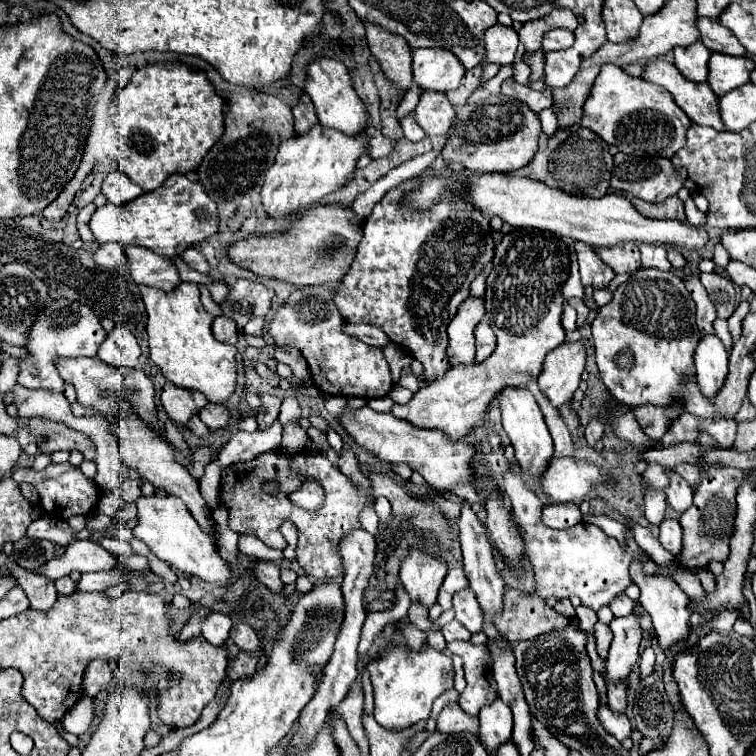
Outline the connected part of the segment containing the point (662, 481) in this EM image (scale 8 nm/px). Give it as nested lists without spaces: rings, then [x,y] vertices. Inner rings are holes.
[[[649,465],[647,471],[641,475],[641,485],[651,485],[655,489],[665,489],[667,487],[667,475],[665,475],[665,467],[659,465]]]

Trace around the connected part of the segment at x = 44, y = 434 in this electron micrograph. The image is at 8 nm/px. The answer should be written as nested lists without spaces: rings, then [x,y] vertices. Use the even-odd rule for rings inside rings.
[[[33,417],[29,429],[33,437],[45,439],[39,441],[43,451],[81,451],[87,461],[95,459],[95,443],[79,431],[67,429],[65,425],[57,425],[53,421],[43,421],[41,417]]]

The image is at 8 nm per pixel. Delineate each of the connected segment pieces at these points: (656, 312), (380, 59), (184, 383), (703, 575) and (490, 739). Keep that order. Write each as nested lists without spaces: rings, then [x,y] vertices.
[[[657,269],[635,271],[629,281],[617,287],[613,301],[601,307],[601,313],[597,313],[597,317],[593,319],[591,329],[599,377],[617,407],[635,409],[645,403],[669,407],[675,403],[673,399],[679,399],[685,413],[715,419],[713,403],[703,397],[697,385],[693,355],[701,341],[701,331],[695,325],[695,303],[691,301],[691,295],[687,293],[679,277],[675,277],[673,273],[661,273]]]
[[[365,23],[367,41],[371,47],[373,57],[381,65],[385,77],[395,83],[399,91],[407,91],[413,85],[413,71],[411,71],[411,47],[407,41],[379,25]]]
[[[181,281],[181,285],[173,291],[163,291],[147,285],[139,285],[139,291],[149,315],[147,333],[151,359],[157,367],[161,367],[165,379],[179,387],[201,391],[209,403],[225,403],[235,391],[237,347],[219,343],[213,337],[213,315],[203,309],[199,301],[199,287],[195,283]]]
[[[699,569],[696,575],[706,592],[712,593],[715,590],[715,576],[707,569]]]
[[[501,697],[483,705],[483,709],[479,711],[477,717],[479,717],[479,723],[481,723],[479,737],[489,749],[497,749],[503,741],[511,739],[513,717],[511,717],[509,705],[503,703]]]

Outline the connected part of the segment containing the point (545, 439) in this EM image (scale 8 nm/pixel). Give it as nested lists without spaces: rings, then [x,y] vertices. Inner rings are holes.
[[[505,389],[497,397],[497,401],[499,401],[501,413],[503,413],[503,429],[509,435],[511,445],[515,447],[515,459],[517,459],[521,471],[533,479],[539,479],[545,473],[549,459],[553,457],[553,439],[545,425],[543,413],[537,407],[537,401],[531,397],[531,393],[527,389]]]

